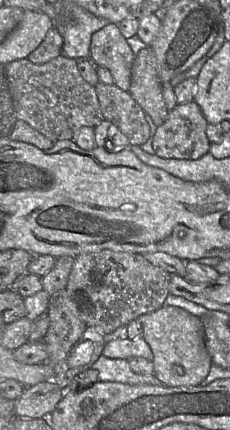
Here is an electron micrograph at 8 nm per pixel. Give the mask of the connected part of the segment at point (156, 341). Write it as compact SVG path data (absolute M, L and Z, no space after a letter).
M164 305L137 318L153 353L154 375L168 387L197 386L207 377L212 361L205 346L203 321L183 308Z

